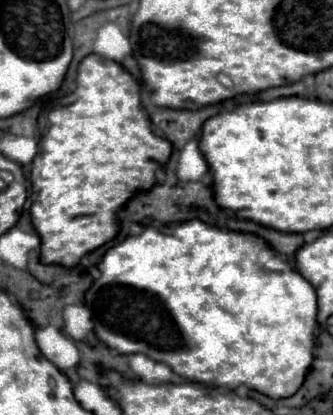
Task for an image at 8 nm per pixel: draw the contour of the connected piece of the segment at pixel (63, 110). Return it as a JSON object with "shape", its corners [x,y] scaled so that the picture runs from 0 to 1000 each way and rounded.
{"shape":[[[264,130],[240,159],[234,159],[234,183],[228,183],[228,217],[192,236],[174,236],[168,251],[156,260],[144,260],[138,270],[126,270],[114,280],[114,313],[120,313],[120,342],[114,342],[114,371],[96,386],[96,410],[90,410],[90,439],[96,439],[96,501],[90,501],[90,520],[96,520],[96,545],[120,573],[120,631],[126,636],[180,636],[192,646],[216,646],[234,636],[234,627],[264,612],[270,602],[318,588],[324,578],[336,578],[354,559],[354,525],[348,511],[372,496],[372,487],[384,487],[384,477],[396,477],[396,458],[444,458],[462,448],[468,439],[468,410],[505,390],[511,371],[517,371],[517,347],[486,333],[468,328],[456,318],[456,299],[438,280],[438,270],[420,255],[420,202],[342,145],[318,145],[300,140],[294,130]]]}

